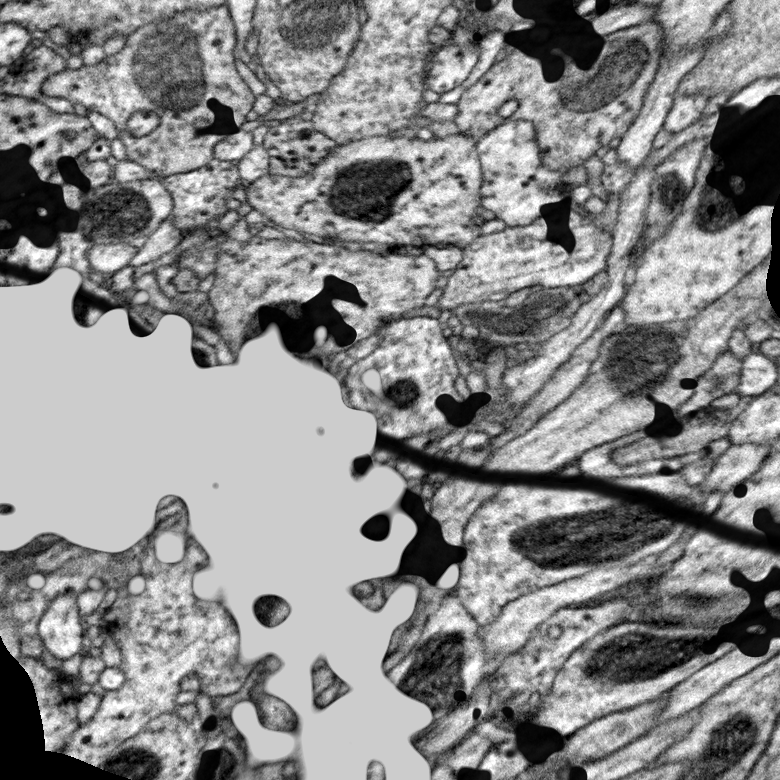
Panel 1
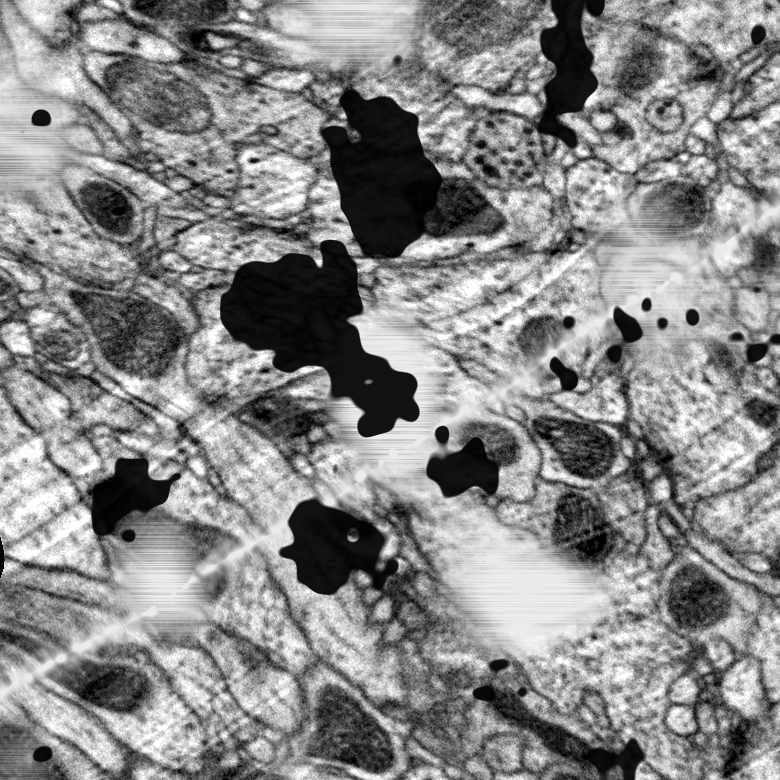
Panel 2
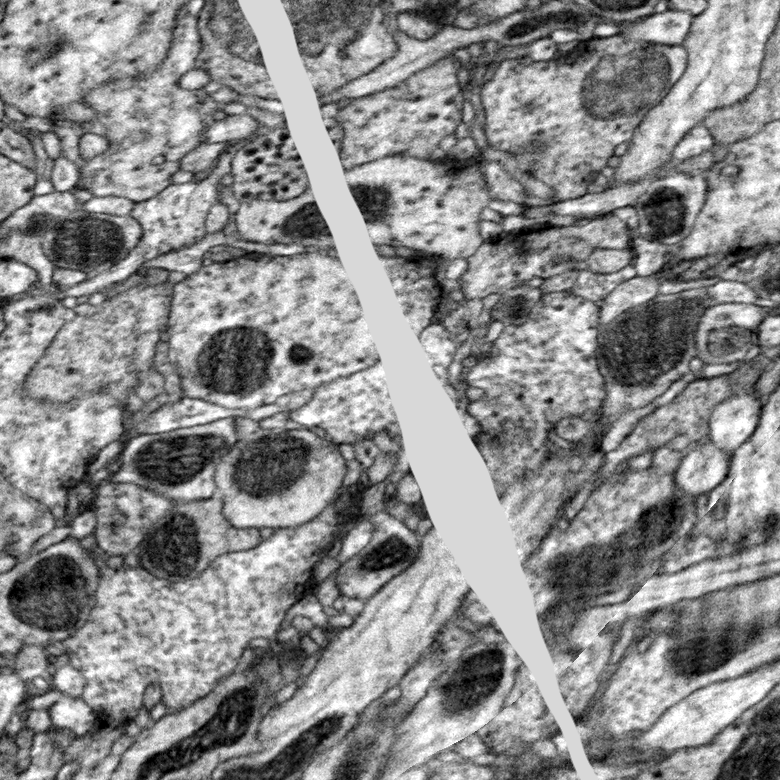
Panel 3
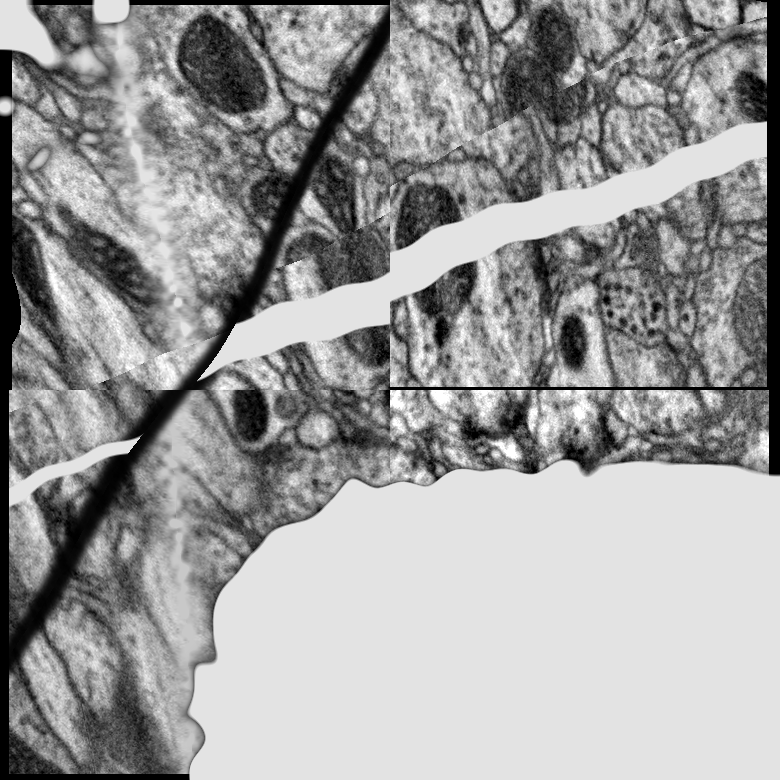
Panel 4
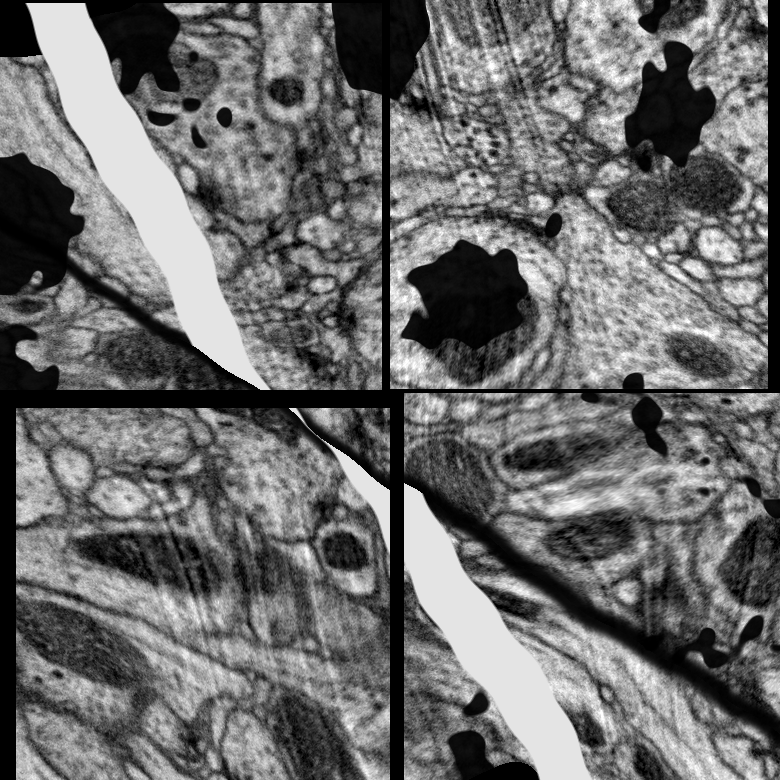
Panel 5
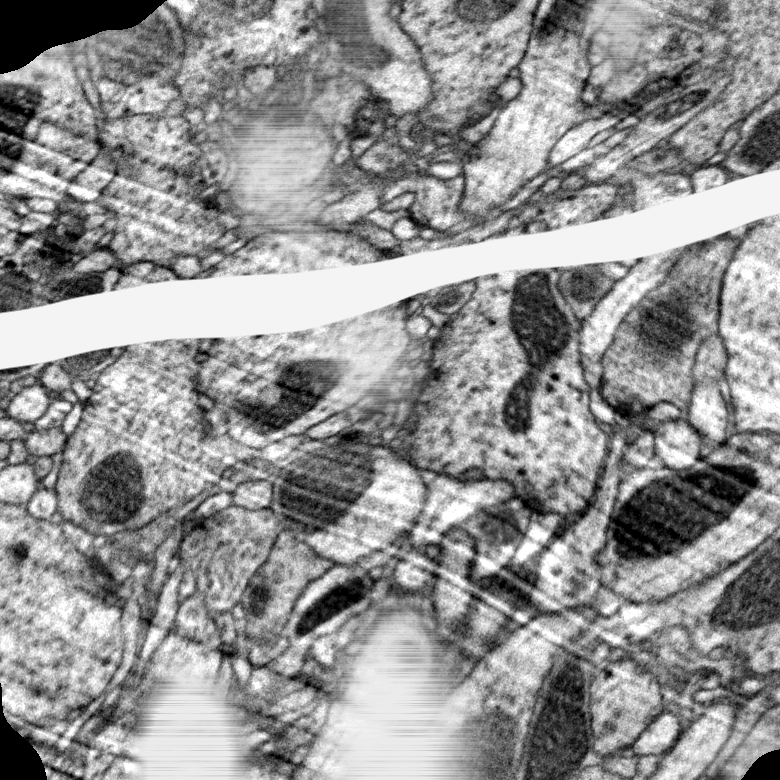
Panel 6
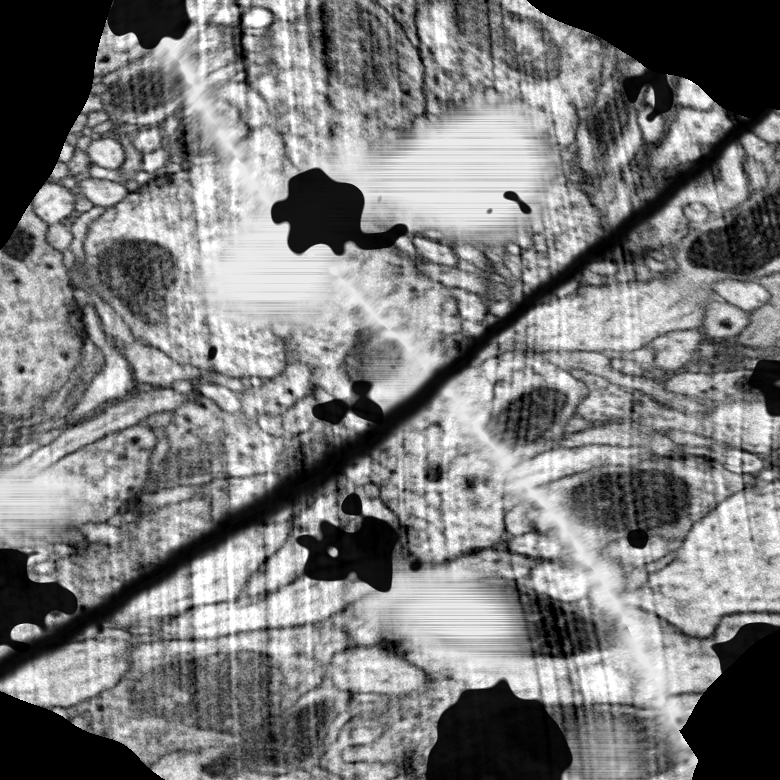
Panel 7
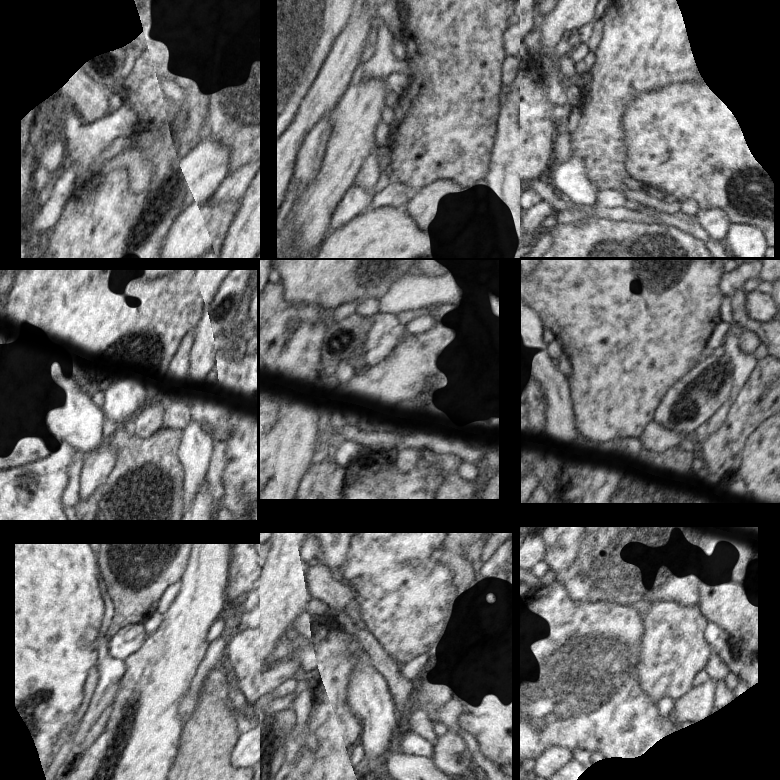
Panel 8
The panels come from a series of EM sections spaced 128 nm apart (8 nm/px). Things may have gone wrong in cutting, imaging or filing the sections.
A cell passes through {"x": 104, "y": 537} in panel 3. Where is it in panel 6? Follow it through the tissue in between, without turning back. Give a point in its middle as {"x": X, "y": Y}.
{"x": 223, "y": 553}

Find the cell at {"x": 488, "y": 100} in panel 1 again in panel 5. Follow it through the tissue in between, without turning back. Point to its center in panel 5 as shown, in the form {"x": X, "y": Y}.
{"x": 195, "y": 90}

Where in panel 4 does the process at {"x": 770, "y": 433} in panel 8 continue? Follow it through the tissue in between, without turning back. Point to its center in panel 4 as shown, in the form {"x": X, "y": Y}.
{"x": 664, "y": 28}

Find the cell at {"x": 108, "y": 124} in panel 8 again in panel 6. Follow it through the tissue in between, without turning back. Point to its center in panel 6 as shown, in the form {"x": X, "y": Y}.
{"x": 665, "y": 731}

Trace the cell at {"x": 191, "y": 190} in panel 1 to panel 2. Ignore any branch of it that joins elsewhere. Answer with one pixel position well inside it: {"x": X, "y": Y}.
{"x": 595, "y": 199}

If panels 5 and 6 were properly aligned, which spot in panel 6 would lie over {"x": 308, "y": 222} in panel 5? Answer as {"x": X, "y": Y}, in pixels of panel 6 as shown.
{"x": 397, "y": 165}

